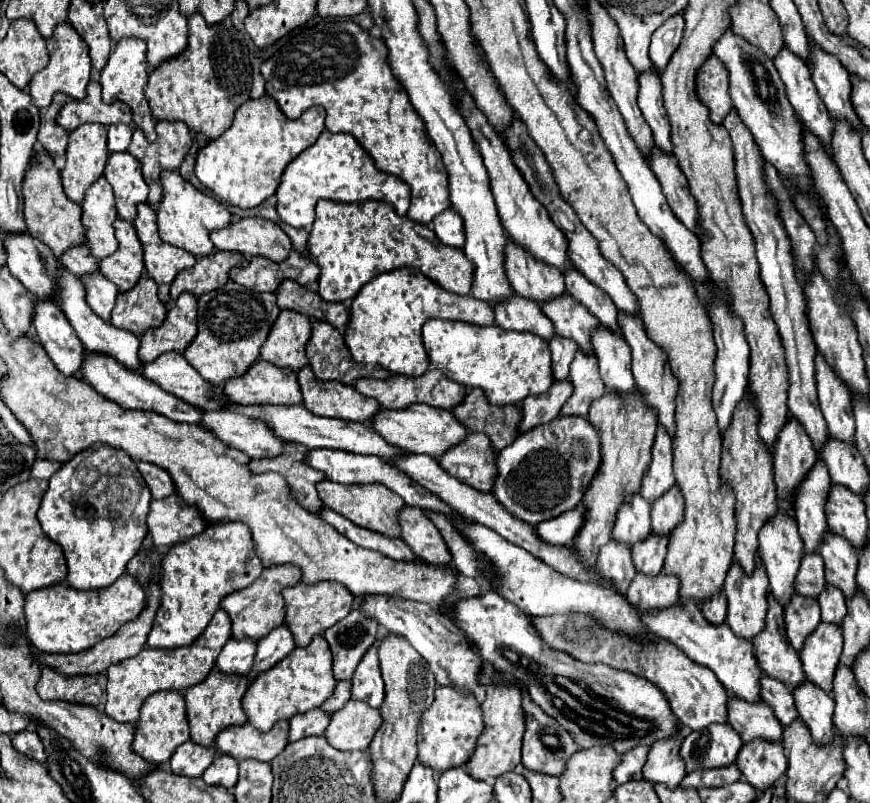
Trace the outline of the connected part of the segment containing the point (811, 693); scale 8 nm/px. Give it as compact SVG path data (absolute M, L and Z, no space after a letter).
M802 684L794 692L796 708L802 722L808 726L816 746L826 746L834 740L834 698L822 692L816 684Z

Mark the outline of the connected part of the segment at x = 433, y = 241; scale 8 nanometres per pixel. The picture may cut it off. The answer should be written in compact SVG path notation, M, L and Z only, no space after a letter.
M320 200L316 204L316 220L308 238L308 256L320 266L318 294L326 302L352 300L352 296L374 276L404 266L420 270L448 292L468 294L470 272L474 272L462 250L444 246L428 226L398 216L392 204L380 200L354 204Z

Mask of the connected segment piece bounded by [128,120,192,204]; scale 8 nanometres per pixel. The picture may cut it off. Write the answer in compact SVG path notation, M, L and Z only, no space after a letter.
M158 120L156 122L156 134L158 134L158 140L156 142L148 142L146 136L142 134L140 128L134 130L134 136L132 136L132 142L128 146L128 152L142 164L142 172L144 172L144 180L150 188L150 194L148 194L148 202L150 204L156 204L160 198L162 198L162 190L160 190L160 170L178 170L178 166L182 164L184 156L188 154L190 146L192 146L192 134L190 134L190 128L186 128L184 122L176 120L176 122L168 122L168 120Z

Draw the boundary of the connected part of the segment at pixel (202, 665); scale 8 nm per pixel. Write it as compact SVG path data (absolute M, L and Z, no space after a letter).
M218 610L214 614L214 620L206 626L202 636L198 636L196 642L172 648L172 650L156 650L156 648L144 648L140 654L122 660L120 664L114 664L108 668L108 700L104 712L116 720L116 722L130 722L134 724L140 718L140 708L148 696L160 690L184 690L198 682L202 682L208 672L216 666L216 658L230 638L230 616L224 610Z

